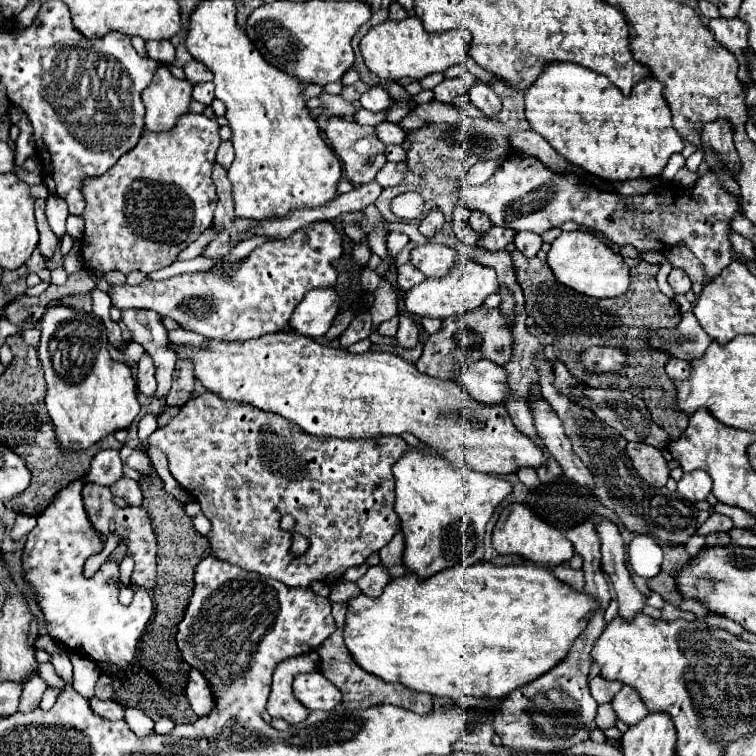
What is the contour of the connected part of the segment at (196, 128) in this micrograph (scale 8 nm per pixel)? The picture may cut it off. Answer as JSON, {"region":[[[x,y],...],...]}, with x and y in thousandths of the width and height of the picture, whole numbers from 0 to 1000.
{"region":[[[243,149],[222,173],[190,173],[183,192],[140,231],[111,242],[116,274],[108,282],[114,292],[108,343],[116,356],[209,358],[228,351],[233,337],[278,300],[288,269],[278,234],[291,192],[288,168],[283,157]]]}

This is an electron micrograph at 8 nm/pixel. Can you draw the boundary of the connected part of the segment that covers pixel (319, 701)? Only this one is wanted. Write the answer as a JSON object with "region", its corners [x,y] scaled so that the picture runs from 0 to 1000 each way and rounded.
{"region":[[[423,888],[392,893],[389,898],[389,922],[407,938],[437,940],[452,927],[452,917],[444,906],[439,906]]]}

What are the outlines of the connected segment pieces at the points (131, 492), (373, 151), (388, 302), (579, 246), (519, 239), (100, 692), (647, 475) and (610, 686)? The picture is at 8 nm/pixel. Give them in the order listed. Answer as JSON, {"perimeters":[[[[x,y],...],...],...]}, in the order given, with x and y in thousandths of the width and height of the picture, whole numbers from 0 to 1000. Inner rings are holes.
{"perimeters":[[[[161,631],[159,636],[153,636],[151,642],[146,642],[146,649],[153,655],[153,657],[164,657],[172,668],[188,668],[188,649],[183,644],[183,639],[177,634],[169,634],[169,631]]],[[[439,152],[431,160],[431,171],[429,171],[431,184],[437,187],[439,197],[444,200],[444,205],[452,210],[455,216],[455,229],[458,234],[468,242],[468,245],[481,245],[495,239],[497,229],[508,221],[511,216],[511,192],[500,184],[497,171],[492,165],[476,165],[463,155],[444,155]]],[[[505,369],[495,393],[497,393],[497,398],[495,398],[489,414],[492,414],[492,435],[497,435],[497,440],[500,440],[503,427],[526,417],[526,398],[524,398],[524,388],[521,388],[519,377],[511,369]]],[[[757,306],[743,308],[725,332],[722,345],[735,364],[735,369],[765,388],[780,393],[820,393],[831,385],[833,374],[833,356],[825,348],[823,337],[815,335],[804,321],[799,321],[788,308],[780,306]]],[[[688,306],[680,313],[680,324],[693,337],[709,337],[717,329],[717,313],[704,306]]],[[[132,893],[130,903],[127,903],[127,922],[130,925],[148,925],[148,906],[146,906],[143,893]]],[[[831,586],[828,599],[844,623],[844,628],[862,644],[878,644],[881,634],[886,628],[886,620],[881,615],[881,607],[876,599],[854,586]]],[[[794,893],[780,898],[780,917],[791,930],[804,930],[812,925],[812,919],[820,914],[823,903],[820,901],[804,901]]]]}

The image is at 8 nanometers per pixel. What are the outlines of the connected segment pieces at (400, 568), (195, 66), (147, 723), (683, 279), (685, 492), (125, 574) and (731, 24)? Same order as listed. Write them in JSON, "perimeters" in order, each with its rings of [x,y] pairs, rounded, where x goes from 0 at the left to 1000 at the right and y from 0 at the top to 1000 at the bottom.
{"perimeters":[[[[526,702],[519,716],[503,729],[503,739],[505,739],[505,747],[511,747],[516,753],[516,761],[519,766],[521,763],[532,763],[537,761],[537,750],[534,750],[534,742],[532,742],[532,729],[534,729],[534,705]]],[[[254,78],[243,86],[243,97],[246,97],[246,104],[257,112],[270,110],[270,107],[280,107],[280,94],[275,94],[275,89],[259,78]]],[[[172,935],[164,940],[164,951],[169,956],[169,962],[183,972],[183,975],[190,975],[190,972],[198,972],[204,967],[204,954],[190,946],[188,938],[180,938],[180,935]]],[[[889,356],[884,364],[884,374],[892,380],[894,388],[905,390],[913,385],[913,366],[907,364],[905,356]]],[[[910,623],[897,636],[899,657],[905,657],[913,665],[934,660],[939,655],[939,647],[942,647],[942,634],[931,623]]],[[[167,734],[157,747],[159,767],[165,772],[172,770],[172,762],[177,753],[177,741],[175,735]]],[[[947,22],[937,30],[937,36],[944,44],[944,52],[974,73],[974,78],[979,83],[976,104],[981,110],[987,110],[992,104],[992,99],[989,99],[989,89],[987,89],[981,70],[989,65],[989,33],[976,22],[968,22],[968,25]]]]}

